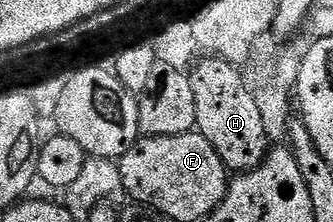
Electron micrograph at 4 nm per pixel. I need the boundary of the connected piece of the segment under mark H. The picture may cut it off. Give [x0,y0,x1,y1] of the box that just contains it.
[189,55,271,173]

